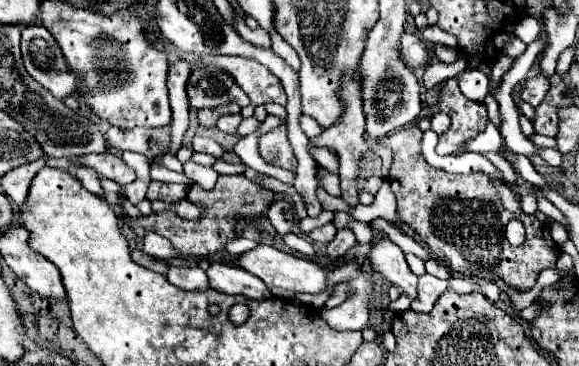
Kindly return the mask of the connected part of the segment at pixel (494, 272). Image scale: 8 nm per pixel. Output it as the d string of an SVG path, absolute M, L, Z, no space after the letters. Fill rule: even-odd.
M411 125L407 129L401 129L393 135L387 135L385 139L371 139L367 133L363 138L369 145L381 144L385 147L391 147L393 151L393 165L389 171L389 179L397 181L397 183L389 183L391 191L397 197L397 213L399 217L431 247L433 255L445 263L451 271L461 273L461 275L475 275L479 279L485 281L495 281L495 279L503 279L507 285L517 287L519 291L529 291L533 289L539 273L547 267L555 267L557 257L559 257L559 245L553 241L549 225L539 223L535 217L529 217L521 211L521 197L509 187L505 187L505 183L495 181L483 173L471 173L471 175L451 175L445 173L441 169L431 167L423 153L421 153L421 137L423 131L417 125ZM511 219L519 219L525 225L527 237L525 243L519 247L513 247L507 239L505 239L505 227Z

